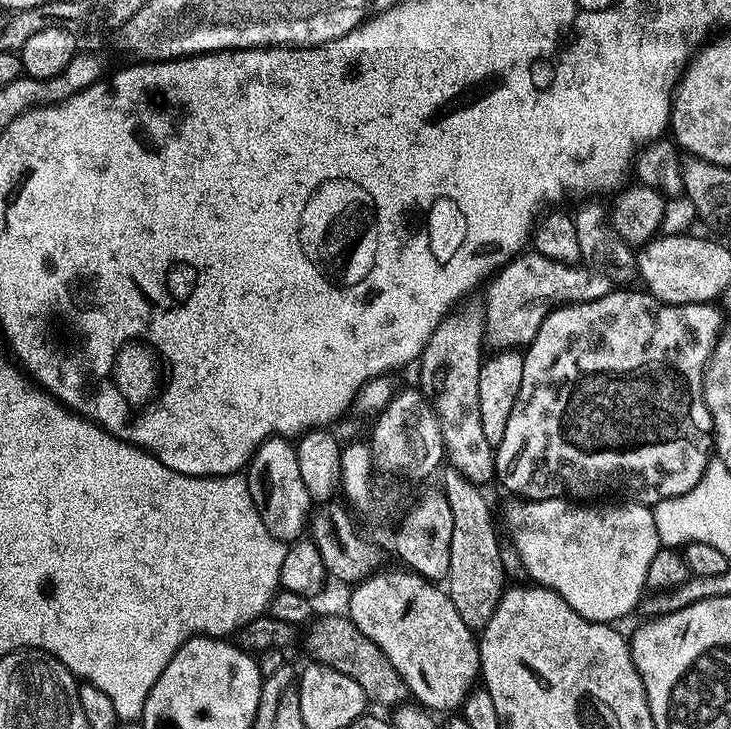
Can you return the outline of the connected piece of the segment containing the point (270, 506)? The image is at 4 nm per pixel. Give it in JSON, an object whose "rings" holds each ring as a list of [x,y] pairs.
{"rings":[[[283,436],[268,437],[260,443],[249,460],[246,475],[250,498],[254,498],[254,506],[262,518],[264,528],[270,530],[274,538],[285,542],[303,537],[310,524],[314,501],[302,483],[302,473],[298,471],[295,443]]]}

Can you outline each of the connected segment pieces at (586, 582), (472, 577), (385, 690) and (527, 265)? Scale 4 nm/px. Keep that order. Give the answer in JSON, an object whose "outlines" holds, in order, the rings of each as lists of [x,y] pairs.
{"outlines":[[[[516,498],[508,508],[508,528],[510,539],[515,544],[528,576],[539,587],[549,588],[587,620],[597,620],[600,624],[620,622],[623,616],[631,614],[641,603],[646,589],[646,570],[654,554],[662,547],[658,538],[658,526],[654,526],[654,514],[647,504],[620,502],[609,508],[588,508],[587,503],[573,502],[568,498],[554,500],[526,500]]],[[[451,466],[445,467],[439,476],[439,487],[446,502],[450,502],[450,510],[454,514],[454,535],[450,537],[450,570],[446,577],[446,591],[462,622],[466,622],[470,629],[483,630],[490,618],[494,618],[494,610],[506,587],[502,558],[498,558],[501,537],[496,536],[492,508],[484,497],[485,489],[481,485],[467,480],[457,468]]],[[[347,615],[328,616],[325,620],[318,620],[311,625],[312,633],[308,636],[308,652],[312,655],[309,657],[315,663],[325,664],[354,678],[354,682],[362,686],[373,705],[381,704],[387,710],[392,710],[409,699],[406,682],[402,674],[394,670],[394,662],[390,662],[390,658],[386,658],[379,646],[370,642],[370,638],[366,638],[366,634],[362,634],[362,630],[358,630],[358,626],[354,626],[354,622]]],[[[529,251],[529,256],[517,254],[491,277],[486,299],[486,332],[500,343],[500,346],[527,346],[538,334],[538,326],[555,308],[562,304],[581,304],[597,300],[613,291],[611,276],[595,268],[579,263],[564,264]]]]}

